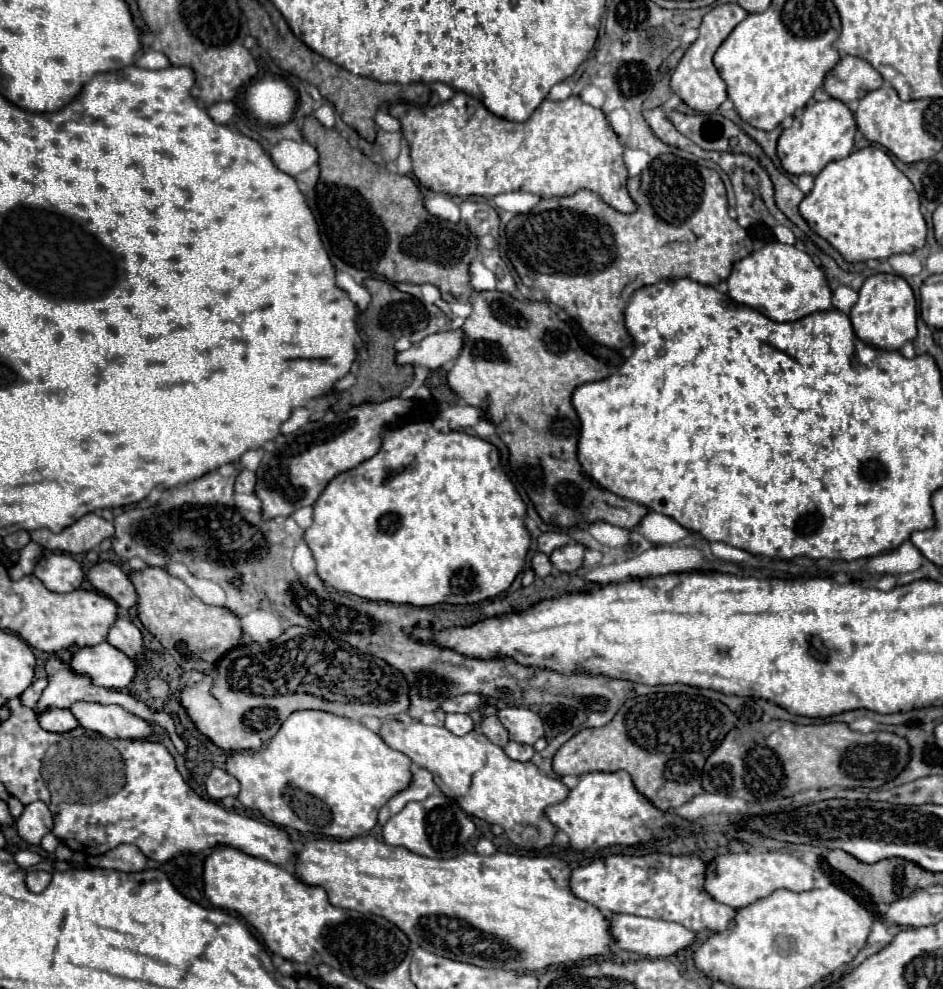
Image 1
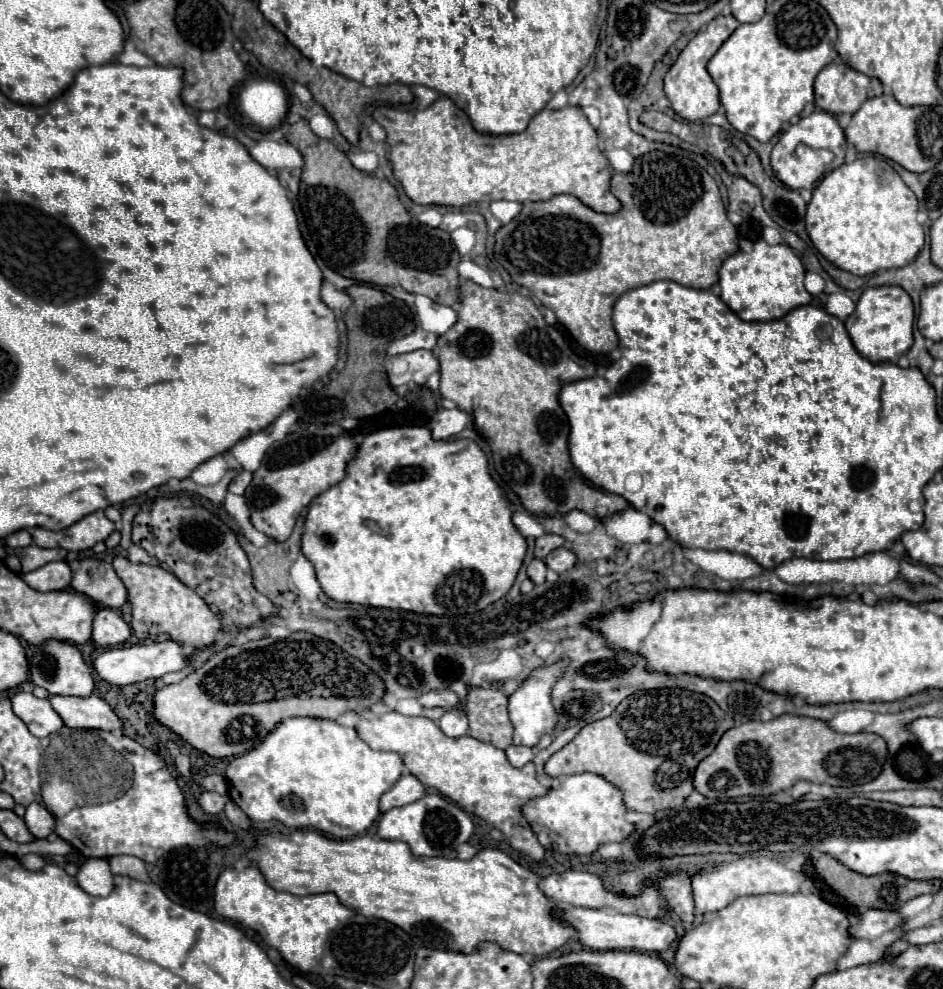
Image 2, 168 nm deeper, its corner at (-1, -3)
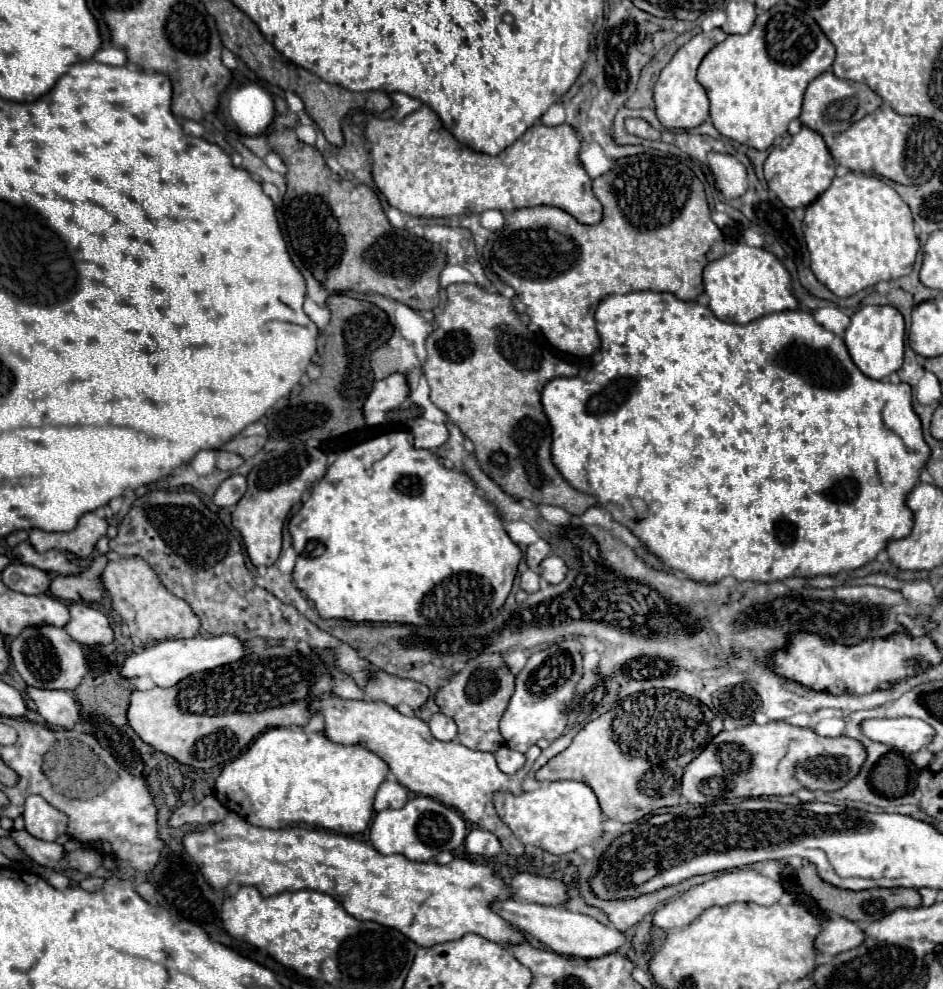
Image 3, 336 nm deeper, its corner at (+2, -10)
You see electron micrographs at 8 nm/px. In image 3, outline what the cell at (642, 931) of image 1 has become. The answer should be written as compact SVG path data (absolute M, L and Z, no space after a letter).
M493 900L491 910L499 914L503 920L513 924L515 928L527 932L541 944L549 946L553 952L561 956L575 956L575 958L601 958L605 954L615 952L623 946L625 936L609 926L599 924L595 918L589 918L585 914L575 914L565 910L563 906L543 906L543 904L529 904L521 900Z

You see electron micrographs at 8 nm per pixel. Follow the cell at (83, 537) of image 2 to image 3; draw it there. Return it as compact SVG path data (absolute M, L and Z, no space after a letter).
M87 512L79 518L77 526L71 532L43 532L43 530L29 530L29 542L37 552L45 552L49 548L73 552L81 558L89 556L95 548L95 542L105 536L107 520L97 516L95 512Z

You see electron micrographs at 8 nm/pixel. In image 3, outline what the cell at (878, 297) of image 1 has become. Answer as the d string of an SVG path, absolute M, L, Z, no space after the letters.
M865 306L851 316L851 324L845 330L845 346L849 350L855 366L873 380L883 380L897 372L903 364L903 344L905 344L905 322L897 308L893 306Z

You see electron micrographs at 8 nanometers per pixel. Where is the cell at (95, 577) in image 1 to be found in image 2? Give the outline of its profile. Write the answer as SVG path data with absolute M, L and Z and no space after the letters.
M84 559L72 575L72 587L104 607L120 609L128 601L124 583L116 575L114 567L102 559Z

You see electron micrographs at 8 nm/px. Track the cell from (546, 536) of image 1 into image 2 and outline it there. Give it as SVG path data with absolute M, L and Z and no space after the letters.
M542 535L542 537L536 539L534 555L538 559L544 559L550 551L554 551L554 549L558 549L562 545L564 545L564 537L560 537L560 535Z

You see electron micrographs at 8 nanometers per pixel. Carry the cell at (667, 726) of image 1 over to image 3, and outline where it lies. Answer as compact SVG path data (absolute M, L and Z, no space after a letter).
M653 688L645 692L631 694L617 702L609 712L585 724L569 748L551 758L545 766L537 770L537 780L577 780L587 784L599 802L599 808L605 818L619 822L637 822L643 816L649 816L653 810L663 806L677 806L681 802L681 772L685 766L703 752L705 744L713 740L723 730L723 718L713 714L705 704L697 698L665 690Z

